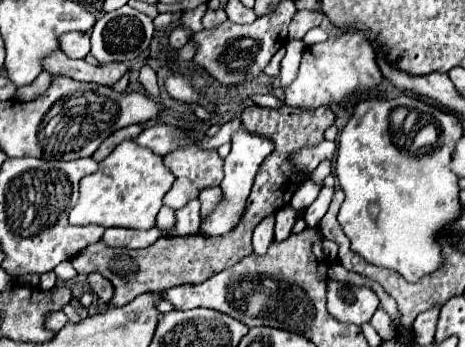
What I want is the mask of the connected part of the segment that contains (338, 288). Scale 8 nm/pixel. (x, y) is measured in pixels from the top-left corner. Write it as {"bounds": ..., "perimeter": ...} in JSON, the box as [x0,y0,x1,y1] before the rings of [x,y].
{"bounds":[327,280,379,324],"perimeter":[[[339,280],[327,284],[327,310],[345,324],[365,324],[379,308],[379,298],[371,288],[353,288]]]}

